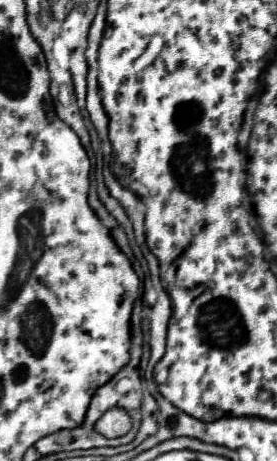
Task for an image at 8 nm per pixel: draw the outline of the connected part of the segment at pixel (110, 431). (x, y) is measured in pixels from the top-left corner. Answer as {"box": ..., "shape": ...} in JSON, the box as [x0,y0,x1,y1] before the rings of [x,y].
{"box":[95,416,131,438],"shape":[[[103,416],[95,422],[95,430],[99,434],[103,434],[105,438],[117,438],[123,436],[131,430],[131,420],[129,418],[111,418],[111,416]]]}

